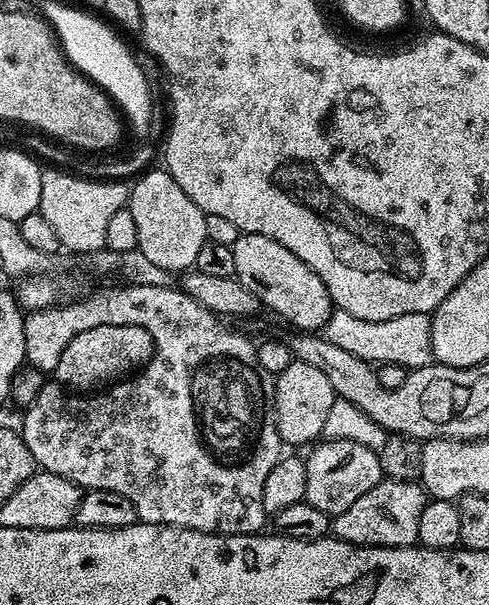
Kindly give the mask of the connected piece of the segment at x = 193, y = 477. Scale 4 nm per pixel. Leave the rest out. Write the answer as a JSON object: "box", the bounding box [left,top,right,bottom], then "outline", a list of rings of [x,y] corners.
{"box":[21,283,284,535],"outline":[[[131,283],[122,285],[124,287],[102,287],[83,299],[71,298],[54,304],[52,307],[45,307],[39,311],[31,311],[25,316],[24,325],[24,349],[26,350],[25,362],[31,367],[45,375],[53,374],[58,365],[60,355],[67,348],[77,334],[84,333],[92,326],[102,325],[128,325],[140,326],[146,329],[154,338],[154,354],[150,358],[147,375],[142,375],[138,380],[132,381],[128,386],[118,387],[114,391],[114,397],[100,397],[92,399],[84,405],[78,402],[67,401],[62,397],[63,388],[54,381],[45,382],[39,391],[37,399],[27,406],[23,414],[23,427],[21,436],[28,449],[32,453],[35,464],[41,470],[51,471],[60,477],[68,477],[72,482],[83,489],[95,491],[96,489],[108,489],[112,493],[121,493],[136,505],[136,513],[139,520],[144,523],[159,523],[160,525],[172,525],[184,529],[196,529],[213,535],[257,535],[263,530],[262,527],[268,523],[268,516],[262,498],[264,497],[264,480],[268,473],[272,473],[272,465],[276,465],[284,455],[284,444],[278,426],[274,420],[274,380],[275,376],[260,365],[258,348],[252,342],[249,343],[238,331],[229,327],[229,322],[223,321],[218,315],[209,311],[200,303],[177,286],[161,287],[160,285],[140,285]]]}

